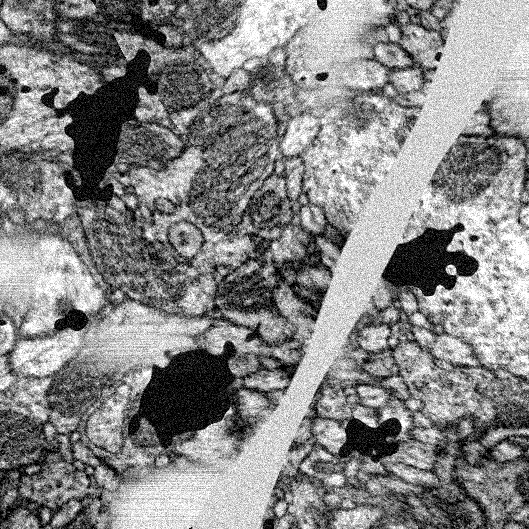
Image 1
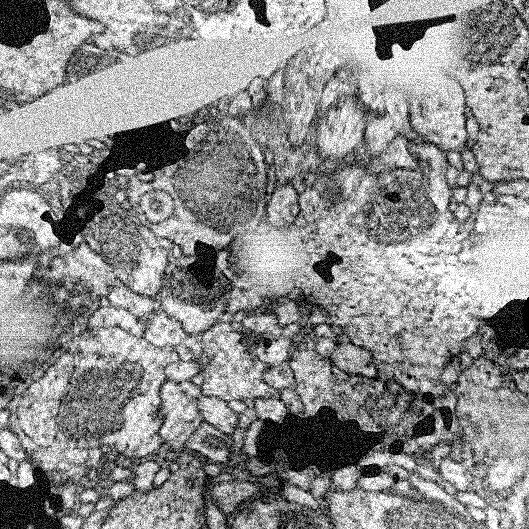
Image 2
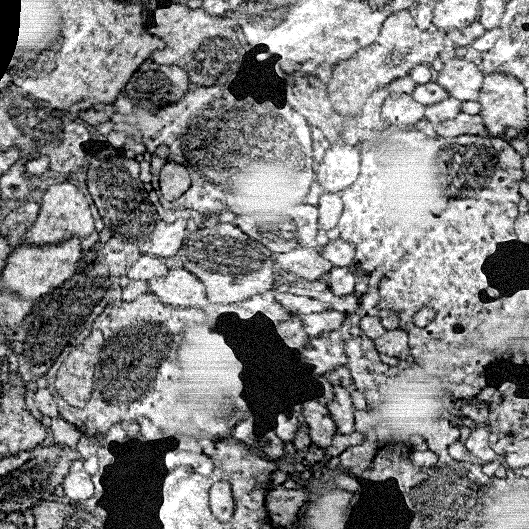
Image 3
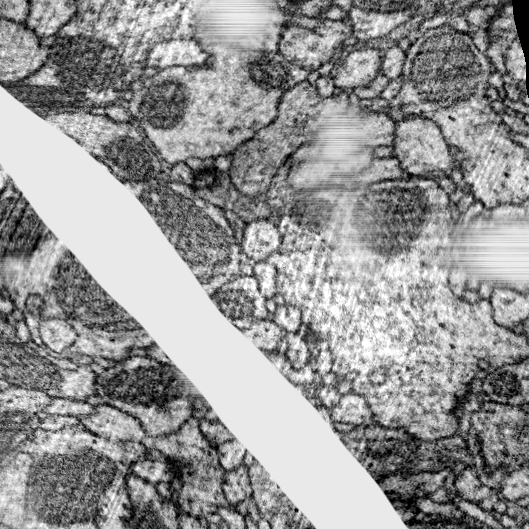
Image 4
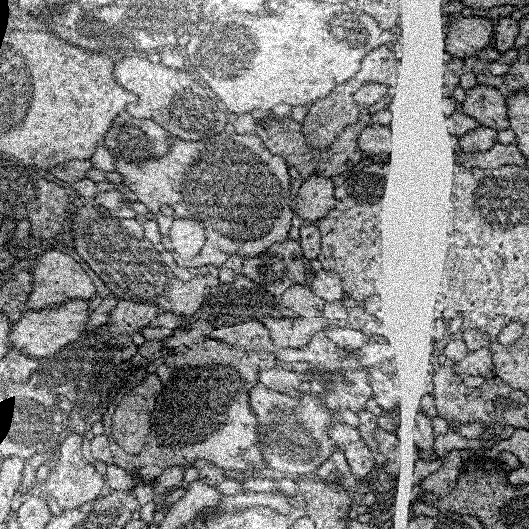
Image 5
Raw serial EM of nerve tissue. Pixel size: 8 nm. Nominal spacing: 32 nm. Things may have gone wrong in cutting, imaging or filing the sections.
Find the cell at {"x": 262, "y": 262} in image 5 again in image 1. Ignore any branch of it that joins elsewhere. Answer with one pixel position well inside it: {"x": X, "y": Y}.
{"x": 269, "y": 213}

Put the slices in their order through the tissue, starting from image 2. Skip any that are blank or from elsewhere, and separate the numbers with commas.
2, 1, 4, 3, 5

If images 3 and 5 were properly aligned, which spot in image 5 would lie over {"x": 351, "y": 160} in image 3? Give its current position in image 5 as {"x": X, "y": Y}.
{"x": 324, "y": 194}

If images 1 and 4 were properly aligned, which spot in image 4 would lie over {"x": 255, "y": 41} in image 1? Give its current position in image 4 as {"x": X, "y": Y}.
{"x": 198, "y": 143}

